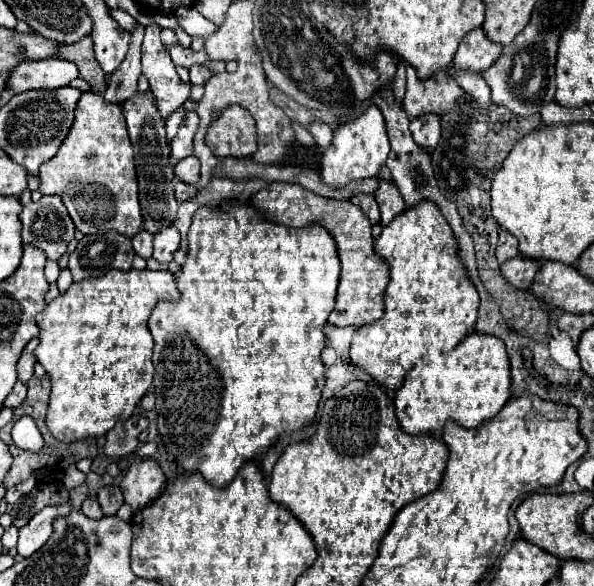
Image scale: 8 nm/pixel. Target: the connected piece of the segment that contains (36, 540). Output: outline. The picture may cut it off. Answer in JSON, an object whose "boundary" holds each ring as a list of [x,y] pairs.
{"boundary":[[[69,503],[61,505],[61,507],[45,507],[45,509],[41,509],[25,527],[19,529],[19,543],[17,543],[19,555],[29,559],[35,551],[39,551],[47,543],[47,539],[49,539],[49,535],[53,531],[51,521],[57,515],[67,515],[69,511],[71,511]]]}

